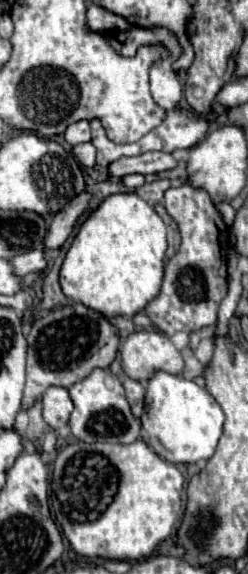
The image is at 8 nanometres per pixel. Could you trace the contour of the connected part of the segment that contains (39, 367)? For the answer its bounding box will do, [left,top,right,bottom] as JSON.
[22,304,120,410]

